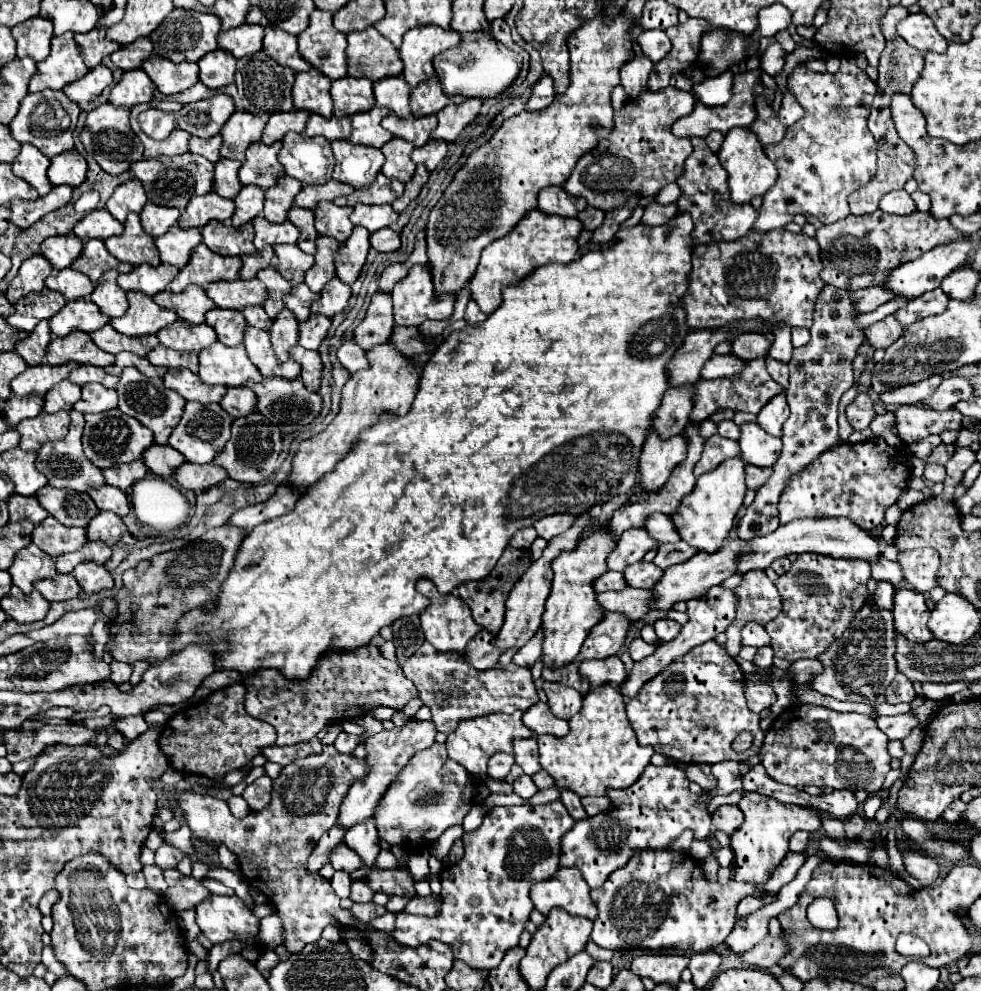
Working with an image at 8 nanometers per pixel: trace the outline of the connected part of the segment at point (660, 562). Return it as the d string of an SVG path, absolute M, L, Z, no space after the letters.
M680 540L680 542L676 542L676 544L662 544L662 546L658 548L656 558L654 558L652 562L654 562L658 568L666 570L666 568L670 568L670 566L674 566L674 564L682 564L682 562L690 560L694 554L698 554L698 550L692 548L688 542Z

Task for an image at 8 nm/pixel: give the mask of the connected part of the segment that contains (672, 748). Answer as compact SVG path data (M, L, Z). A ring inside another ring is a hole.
M710 640L708 644L700 644L698 648L692 648L688 654L678 658L678 662L672 662L660 674L648 680L640 688L640 692L626 704L626 714L628 714L630 726L638 736L638 742L642 746L650 744L652 748L656 748L658 754L664 754L666 758L686 762L686 764L716 764L724 760L742 762L748 756L756 756L764 740L764 732L758 726L760 716L750 712L746 706L744 682L746 682L744 672L734 662L734 658L730 658L722 646ZM744 730L748 730L754 736L752 748L748 748L746 752L736 752L732 750L732 742Z

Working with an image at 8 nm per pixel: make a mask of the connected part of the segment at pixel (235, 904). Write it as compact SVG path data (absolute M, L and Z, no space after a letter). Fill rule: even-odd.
M210 894L196 906L196 922L212 944L240 938L248 944L244 958L252 962L258 960L258 918L238 896Z

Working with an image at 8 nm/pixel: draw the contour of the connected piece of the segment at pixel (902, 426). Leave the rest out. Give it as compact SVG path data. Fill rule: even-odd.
M916 404L900 406L894 414L898 424L898 436L906 444L922 440L930 434L942 434L944 430L958 430L962 428L964 418L956 408L932 410Z

